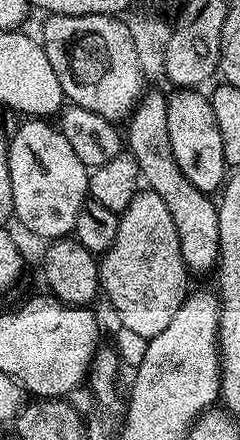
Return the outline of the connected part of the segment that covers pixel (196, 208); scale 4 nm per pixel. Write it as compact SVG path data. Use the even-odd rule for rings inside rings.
M149 89L145 98L139 103L131 120L128 134L126 130L127 149L136 157L140 165L142 182L149 190L153 190L162 200L166 200L166 208L174 220L174 228L178 228L178 244L182 248L182 260L189 271L215 271L220 260L220 241L218 240L218 206L209 195L204 194L186 176L182 176L182 168L172 155L170 136L166 132L167 97L158 91Z

